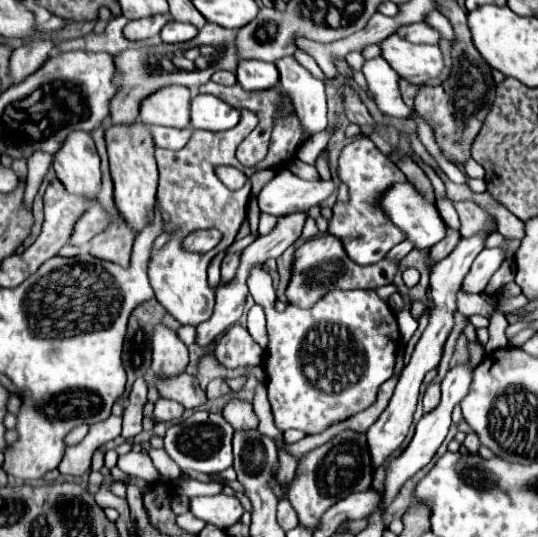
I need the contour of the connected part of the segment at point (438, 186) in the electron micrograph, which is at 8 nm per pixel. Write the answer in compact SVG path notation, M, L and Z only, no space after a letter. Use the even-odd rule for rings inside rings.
M417 159L417 163L419 163L419 165L421 165L423 169L425 169L425 173L429 175L429 179L433 181L433 188L436 200L440 200L446 197L446 188L439 175L437 175L437 173L435 173L435 171L433 171L431 167L427 167L427 165L425 165L425 163L421 161L421 159Z

